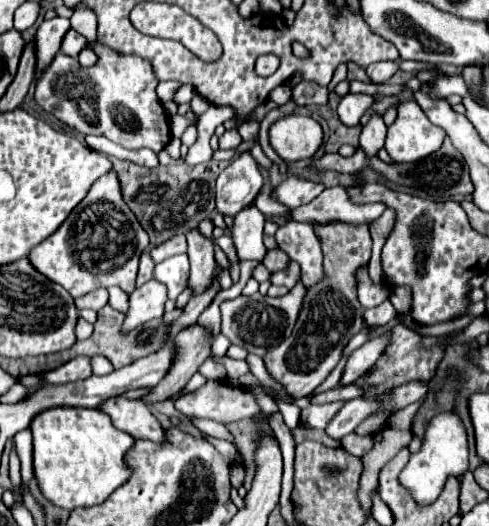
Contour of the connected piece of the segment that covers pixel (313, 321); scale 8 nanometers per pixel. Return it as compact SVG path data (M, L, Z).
M341 220L327 224L317 222L311 226L323 250L323 278L307 288L291 336L265 356L271 376L279 380L295 398L309 396L319 384L323 384L329 372L339 364L347 342L365 328L363 306L357 298L357 270L367 266L371 258L369 226Z

